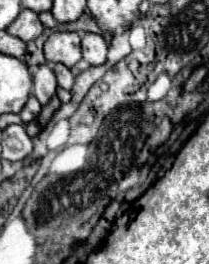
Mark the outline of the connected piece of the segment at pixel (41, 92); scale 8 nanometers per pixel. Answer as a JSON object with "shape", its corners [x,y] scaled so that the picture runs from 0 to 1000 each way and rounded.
{"shape":[[[201,246],[172,284],[163,284],[163,337],[153,360],[172,360],[172,375],[191,383],[191,398],[230,398],[230,383],[268,360],[278,314],[268,314],[268,284],[230,246]]]}

